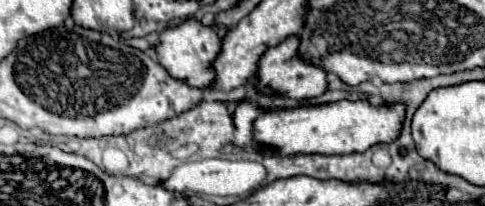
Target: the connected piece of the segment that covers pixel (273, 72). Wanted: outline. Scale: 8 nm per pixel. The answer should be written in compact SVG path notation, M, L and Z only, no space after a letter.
M289 36L285 38L285 42L277 44L275 48L269 48L261 62L259 62L259 86L261 88L271 88L277 94L289 96L289 98L297 98L297 100L305 100L305 98L315 98L321 96L327 90L327 70L321 66L315 66L307 60L303 60L299 56L299 36Z

